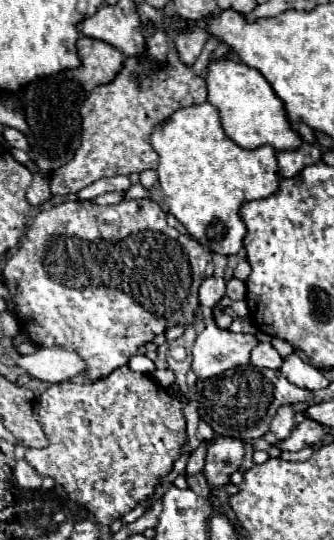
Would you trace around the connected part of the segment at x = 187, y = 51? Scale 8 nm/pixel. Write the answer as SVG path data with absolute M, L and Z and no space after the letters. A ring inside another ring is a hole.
M195 25L193 29L187 29L183 33L177 33L174 43L177 53L179 53L179 59L191 67L195 63L195 59L199 57L203 45L207 43L209 39L209 33L203 29L200 25Z

